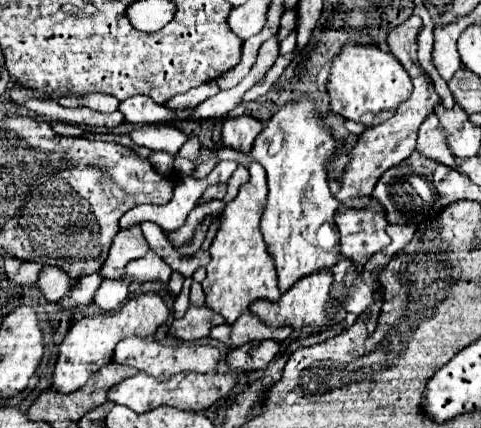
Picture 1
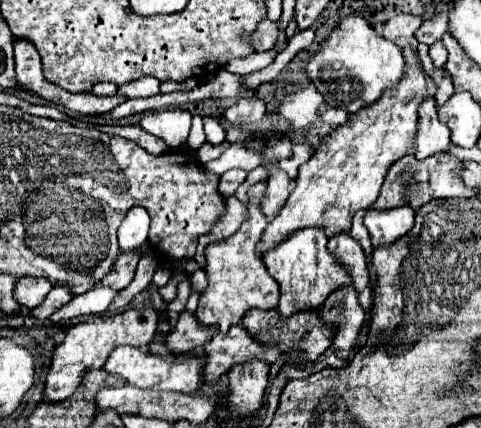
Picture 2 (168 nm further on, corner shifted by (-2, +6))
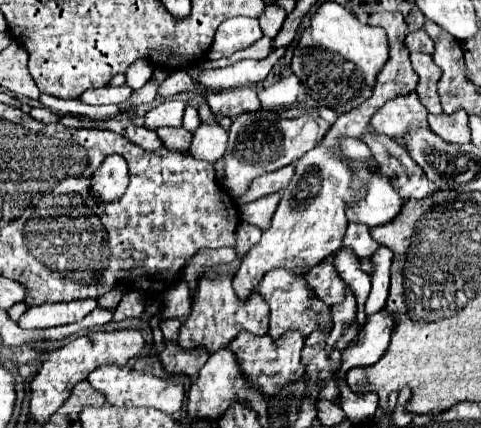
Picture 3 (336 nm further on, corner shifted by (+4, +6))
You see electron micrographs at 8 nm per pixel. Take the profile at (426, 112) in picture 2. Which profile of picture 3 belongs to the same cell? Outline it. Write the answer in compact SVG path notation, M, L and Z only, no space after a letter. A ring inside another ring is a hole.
M407 94L387 102L371 120L375 132L385 134L389 138L401 140L409 130L415 128L429 128L427 124L427 110L419 102L417 94Z

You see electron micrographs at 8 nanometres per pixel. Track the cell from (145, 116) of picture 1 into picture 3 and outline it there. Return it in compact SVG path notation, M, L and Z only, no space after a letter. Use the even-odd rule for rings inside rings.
M147 60L135 62L133 66L129 66L129 70L125 74L127 76L125 84L129 84L131 90L139 90L151 80L151 74L153 74L153 64L149 64Z

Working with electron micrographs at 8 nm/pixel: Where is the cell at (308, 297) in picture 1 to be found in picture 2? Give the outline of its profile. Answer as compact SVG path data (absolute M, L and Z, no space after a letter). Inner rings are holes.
M249 310L243 320L241 320L243 328L251 334L253 340L265 344L265 346L279 346L281 352L289 352L289 350L299 350L303 360L315 362L317 358L323 356L323 352L331 346L331 336L333 336L333 328L325 326L319 312L315 310L305 310L299 314L293 314L291 318L279 318L277 310Z

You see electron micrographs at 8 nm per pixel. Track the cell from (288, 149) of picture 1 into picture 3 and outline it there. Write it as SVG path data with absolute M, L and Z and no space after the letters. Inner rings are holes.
M273 268L263 276L259 290L271 308L271 318L269 318L271 338L279 338L291 328L301 330L305 336L309 336L317 328L331 330L331 308L325 306L325 302L317 298L317 294L313 294L313 288L305 282L305 274L297 274L295 270L289 268Z

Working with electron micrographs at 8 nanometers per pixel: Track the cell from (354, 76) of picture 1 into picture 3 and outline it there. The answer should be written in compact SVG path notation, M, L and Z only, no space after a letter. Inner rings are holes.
M327 2L319 6L309 28L305 28L295 48L291 70L319 106L343 114L357 108L371 96L375 78L387 60L389 44L383 28L361 24L347 8Z

